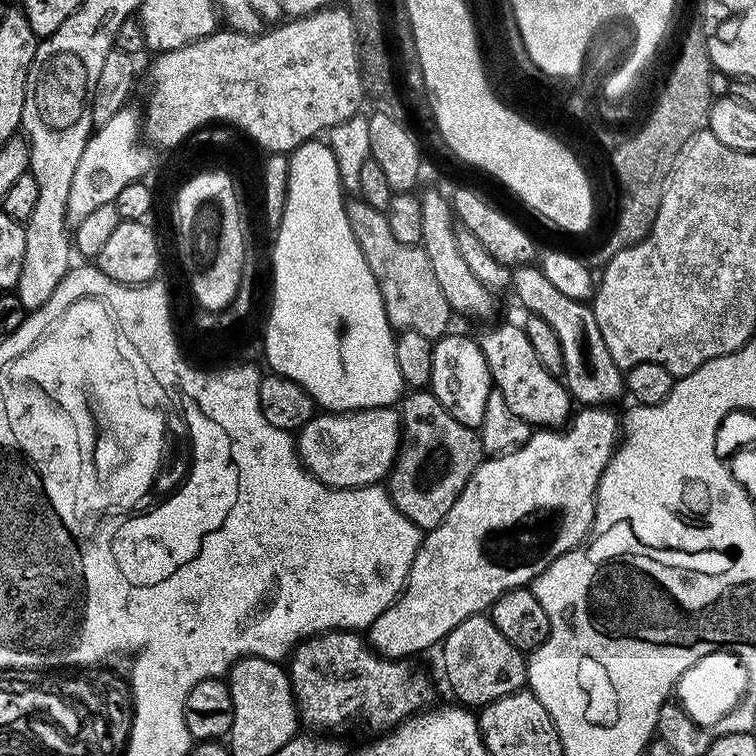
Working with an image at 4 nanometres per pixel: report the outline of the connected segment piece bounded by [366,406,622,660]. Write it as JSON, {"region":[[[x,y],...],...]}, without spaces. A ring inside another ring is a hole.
{"region":[[[608,406],[581,407],[569,419],[567,425],[559,430],[533,431],[530,439],[521,448],[515,448],[513,452],[506,452],[503,456],[485,459],[477,466],[470,478],[470,482],[466,482],[458,502],[454,502],[454,506],[450,506],[450,514],[446,514],[446,518],[441,524],[431,529],[421,539],[418,554],[410,566],[408,581],[404,583],[404,591],[396,597],[396,601],[389,608],[382,610],[382,614],[378,614],[378,618],[374,618],[372,625],[366,629],[366,639],[375,652],[380,653],[382,656],[387,656],[390,660],[402,660],[405,658],[416,658],[412,656],[426,651],[427,648],[434,647],[435,644],[437,647],[448,637],[450,630],[454,630],[454,626],[458,626],[458,622],[466,622],[466,618],[487,613],[491,609],[492,603],[502,594],[506,594],[506,590],[514,590],[515,588],[531,585],[532,581],[543,574],[554,561],[562,558],[562,554],[580,547],[587,540],[588,531],[592,528],[592,523],[594,522],[598,482],[602,478],[602,470],[606,470],[613,452],[616,451],[618,441],[622,435],[621,421],[612,411],[613,409]]]}

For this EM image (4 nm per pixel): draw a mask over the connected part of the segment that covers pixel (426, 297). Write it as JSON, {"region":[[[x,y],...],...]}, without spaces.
{"region":[[[349,199],[344,209],[346,218],[350,218],[350,230],[354,230],[354,238],[358,238],[358,246],[378,282],[386,318],[393,329],[401,332],[415,330],[417,334],[426,334],[426,338],[433,342],[449,335],[448,323],[454,319],[454,313],[446,302],[446,294],[442,294],[442,286],[438,286],[438,278],[434,278],[434,266],[423,247],[398,242],[390,230],[387,215],[374,210],[374,206],[364,200]]]}

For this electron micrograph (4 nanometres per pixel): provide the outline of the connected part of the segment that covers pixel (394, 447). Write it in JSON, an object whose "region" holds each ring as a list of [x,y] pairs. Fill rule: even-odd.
{"region":[[[395,407],[361,408],[358,412],[330,412],[313,416],[295,437],[296,451],[305,468],[331,488],[365,488],[380,484],[392,471],[402,443],[402,417]]]}

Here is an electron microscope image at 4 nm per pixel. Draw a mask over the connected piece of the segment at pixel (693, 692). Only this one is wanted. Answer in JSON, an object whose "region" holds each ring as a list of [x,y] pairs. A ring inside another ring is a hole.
{"region":[[[711,652],[698,658],[698,662],[690,666],[690,670],[676,679],[674,696],[680,707],[686,710],[686,714],[690,714],[694,722],[698,722],[698,726],[712,730],[718,722],[722,722],[722,718],[726,718],[726,714],[730,714],[730,710],[734,710],[747,697],[744,695],[748,692],[748,680],[750,674],[746,666],[734,653]]]}

